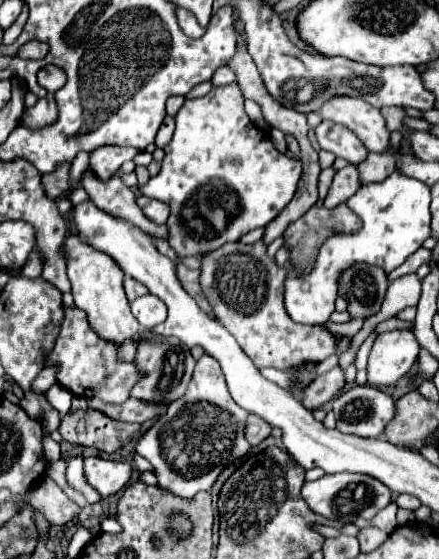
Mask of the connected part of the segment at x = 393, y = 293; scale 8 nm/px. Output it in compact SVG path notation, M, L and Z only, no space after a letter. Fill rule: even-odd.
M416 273L402 275L390 283L380 313L374 315L372 319L368 319L368 323L378 325L380 321L394 317L398 311L402 311L406 307L416 307L418 299L420 299L420 279L416 277Z

